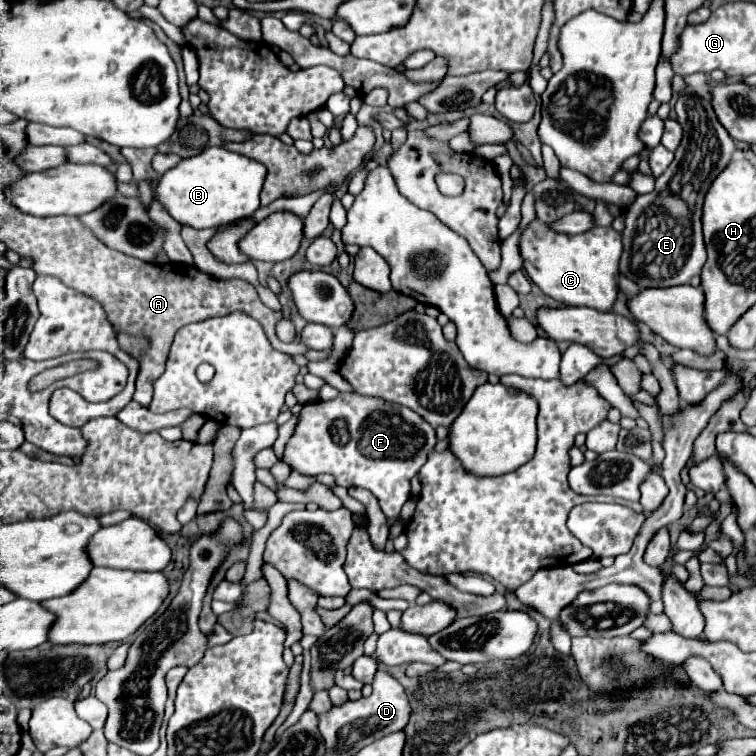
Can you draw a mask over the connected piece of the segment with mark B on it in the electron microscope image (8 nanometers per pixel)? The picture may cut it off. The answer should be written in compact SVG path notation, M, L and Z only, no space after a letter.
M222 146L204 148L198 156L184 158L176 168L162 174L158 182L158 200L180 224L192 228L218 228L246 218L260 208L260 190L266 178L264 164Z

